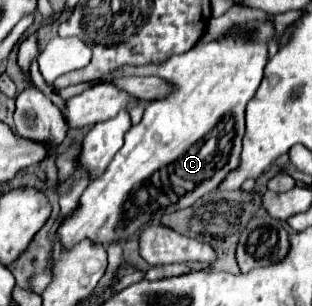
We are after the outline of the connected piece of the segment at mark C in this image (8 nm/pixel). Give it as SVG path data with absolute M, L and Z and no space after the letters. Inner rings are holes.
M242 26L236 28L220 42L196 44L192 50L170 56L160 64L124 65L101 78L101 81L107 81L128 76L162 76L176 84L176 92L146 106L144 118L140 120L140 124L132 126L126 132L124 146L116 152L104 176L90 182L88 188L82 192L78 208L68 218L64 218L56 230L62 250L74 248L82 240L90 240L92 244L102 244L104 240L122 242L128 236L126 230L140 230L152 220L152 216L162 218L164 214L188 208L200 196L212 192L220 184L220 180L224 180L226 172L236 168L240 160L242 136L246 130L246 106L260 86L262 72L268 62L266 44L252 42L240 36L242 30Z

